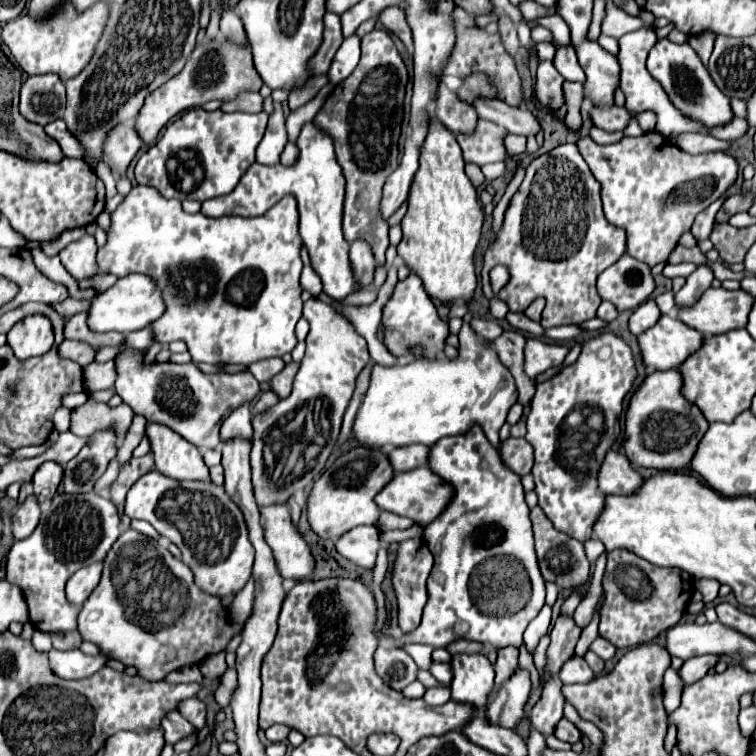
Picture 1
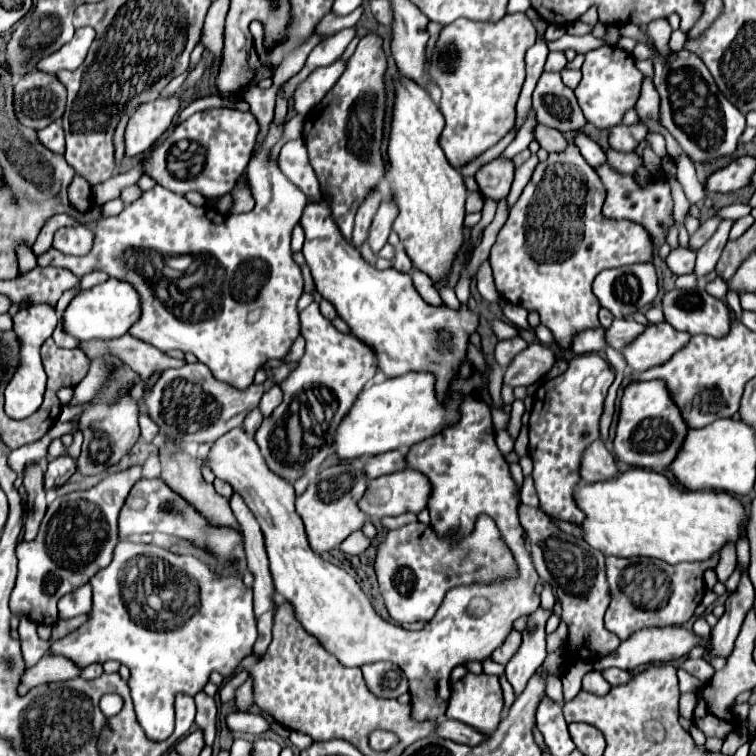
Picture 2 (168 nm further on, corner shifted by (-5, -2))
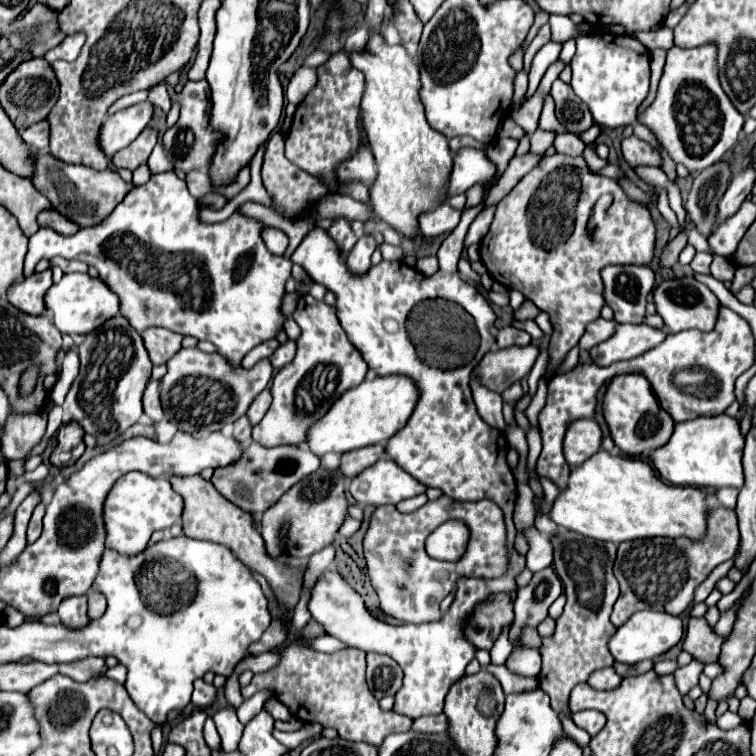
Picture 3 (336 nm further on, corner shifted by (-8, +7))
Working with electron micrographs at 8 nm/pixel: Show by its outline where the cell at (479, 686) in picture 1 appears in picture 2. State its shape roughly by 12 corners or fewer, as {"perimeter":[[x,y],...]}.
{"perimeter":[[469,672],[445,716],[489,736],[501,722],[499,678]]}

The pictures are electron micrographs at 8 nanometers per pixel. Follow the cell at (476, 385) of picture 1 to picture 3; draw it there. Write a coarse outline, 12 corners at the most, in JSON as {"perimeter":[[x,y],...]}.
{"perimeter":[[406,375],[344,393],[308,433],[320,469],[386,443],[408,423],[420,389]]}

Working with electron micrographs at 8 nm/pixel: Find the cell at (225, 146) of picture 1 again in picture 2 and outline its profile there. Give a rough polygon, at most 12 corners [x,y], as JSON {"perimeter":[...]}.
{"perimeter":[[195,112],[145,164],[171,192],[225,196],[245,172],[251,112]]}

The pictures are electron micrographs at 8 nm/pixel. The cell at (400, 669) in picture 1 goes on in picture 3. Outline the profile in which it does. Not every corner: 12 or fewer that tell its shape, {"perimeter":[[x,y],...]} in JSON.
{"perimeter":[[368,653],[366,679],[378,699],[396,695],[404,679],[392,657]]}

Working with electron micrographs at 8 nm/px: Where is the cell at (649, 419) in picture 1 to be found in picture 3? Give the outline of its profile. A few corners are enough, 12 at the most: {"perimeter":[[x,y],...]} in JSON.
{"perimeter":[[618,375],[604,417],[626,455],[668,443],[674,419],[644,375]]}

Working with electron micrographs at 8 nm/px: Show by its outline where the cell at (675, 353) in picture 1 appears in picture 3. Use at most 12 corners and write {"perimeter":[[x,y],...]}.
{"perimeter":[[618,325],[590,351],[594,363],[612,365],[654,349],[666,329]]}

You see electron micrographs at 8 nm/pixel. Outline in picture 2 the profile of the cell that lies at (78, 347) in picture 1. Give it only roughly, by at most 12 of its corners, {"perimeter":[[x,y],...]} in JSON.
{"perimeter":[[131,334],[89,340],[89,358],[113,354],[143,380],[183,360],[141,342]]}

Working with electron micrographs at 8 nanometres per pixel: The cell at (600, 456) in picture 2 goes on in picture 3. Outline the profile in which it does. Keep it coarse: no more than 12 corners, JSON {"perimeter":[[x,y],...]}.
{"perimeter":[[594,419],[574,421],[564,455],[574,469],[602,449]]}

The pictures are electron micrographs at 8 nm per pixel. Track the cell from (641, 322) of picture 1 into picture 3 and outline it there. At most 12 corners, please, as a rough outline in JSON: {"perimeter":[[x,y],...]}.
{"perimeter":[[596,319],[580,339],[580,349],[592,349],[616,333],[614,319]]}

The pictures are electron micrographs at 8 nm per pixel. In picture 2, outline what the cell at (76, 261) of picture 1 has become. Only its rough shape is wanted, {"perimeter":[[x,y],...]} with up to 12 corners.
{"perimeter":[[87,226],[59,228],[53,246],[83,256],[93,246]]}

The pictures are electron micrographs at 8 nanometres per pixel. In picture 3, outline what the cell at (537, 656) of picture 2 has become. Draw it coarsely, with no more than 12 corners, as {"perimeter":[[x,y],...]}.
{"perimeter":[[550,567],[534,573],[514,601],[510,641],[524,647],[522,631],[536,629],[560,597],[562,583]]}

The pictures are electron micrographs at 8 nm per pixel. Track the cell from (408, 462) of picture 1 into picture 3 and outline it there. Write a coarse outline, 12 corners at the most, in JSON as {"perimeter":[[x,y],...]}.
{"perimeter":[[384,445],[342,455],[340,471],[354,479],[384,457]]}

